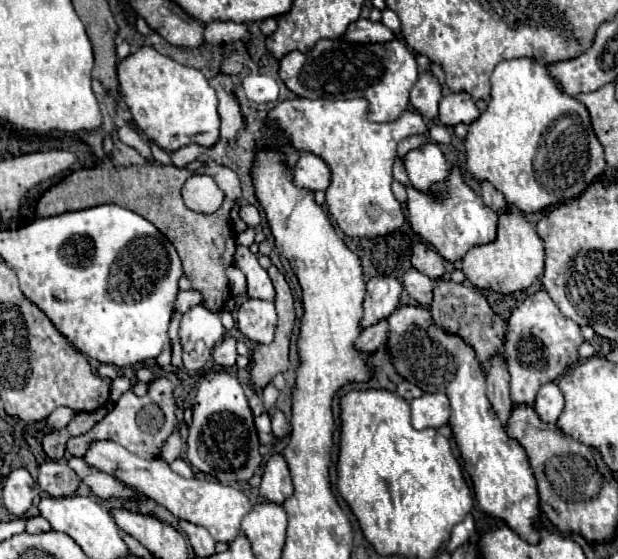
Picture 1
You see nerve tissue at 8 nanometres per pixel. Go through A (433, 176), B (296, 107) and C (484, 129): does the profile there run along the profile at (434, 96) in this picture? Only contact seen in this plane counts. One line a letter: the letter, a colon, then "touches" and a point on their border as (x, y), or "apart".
A: apart
B: touches (419, 113)
C: apart

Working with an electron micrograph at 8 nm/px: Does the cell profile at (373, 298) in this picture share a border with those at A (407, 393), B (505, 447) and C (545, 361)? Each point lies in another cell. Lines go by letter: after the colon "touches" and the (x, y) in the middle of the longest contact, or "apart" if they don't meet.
A: apart
B: touches (394, 311)
C: apart

